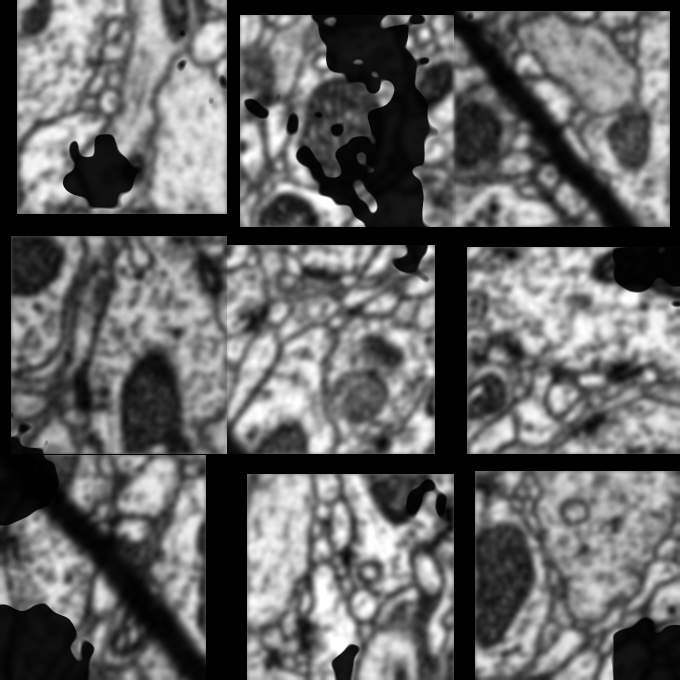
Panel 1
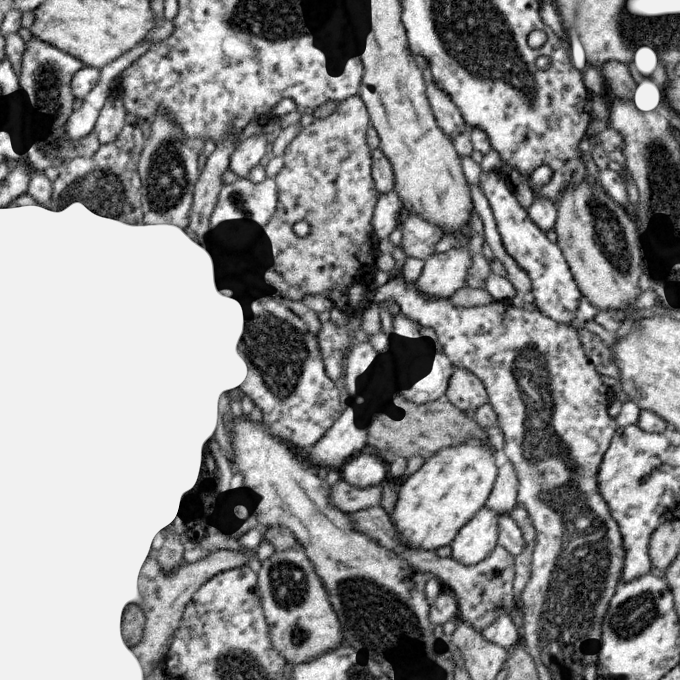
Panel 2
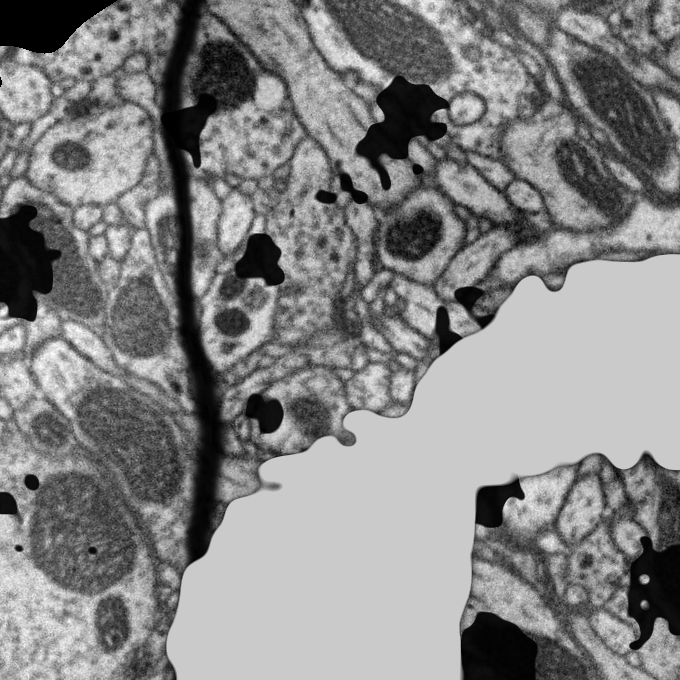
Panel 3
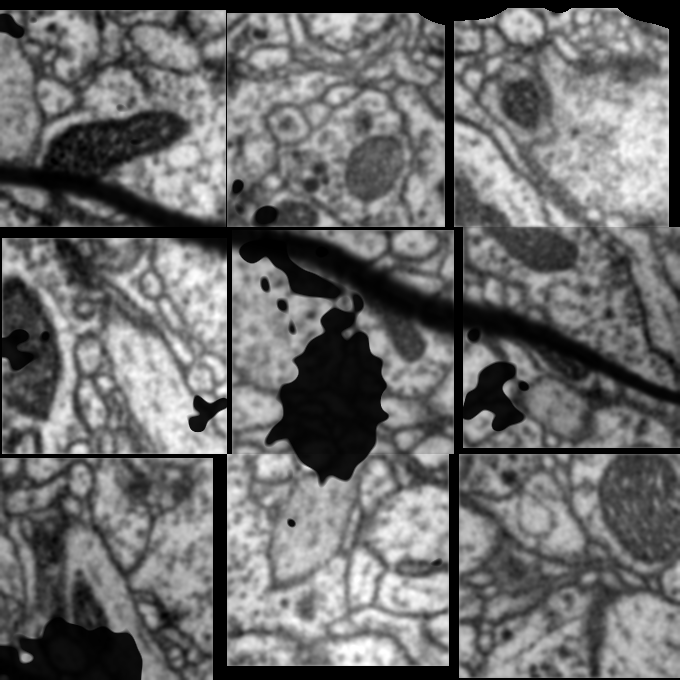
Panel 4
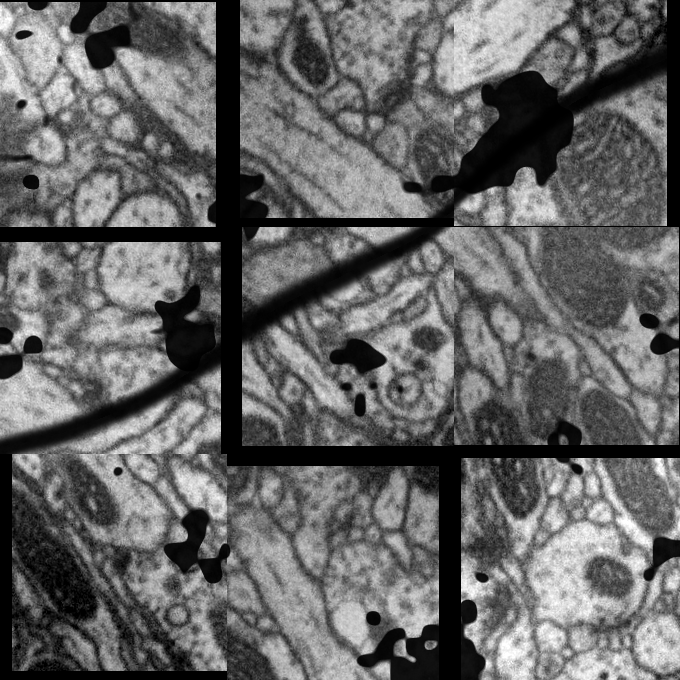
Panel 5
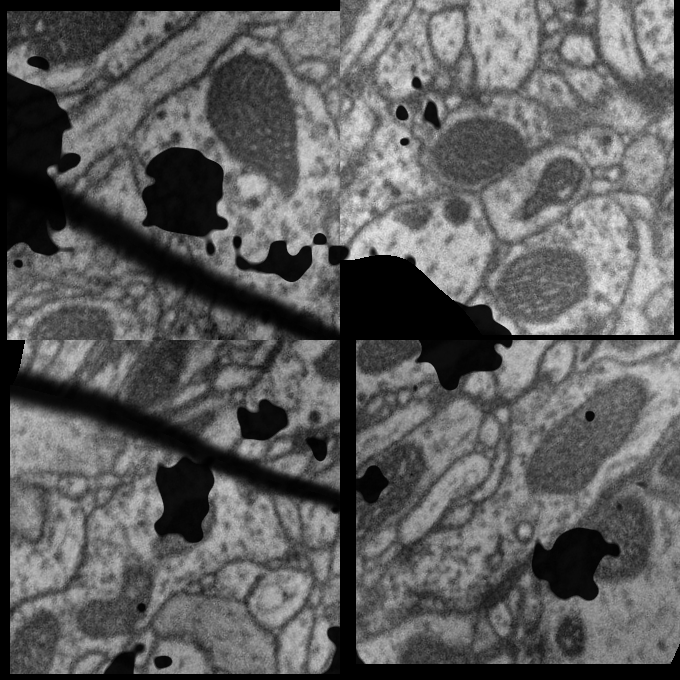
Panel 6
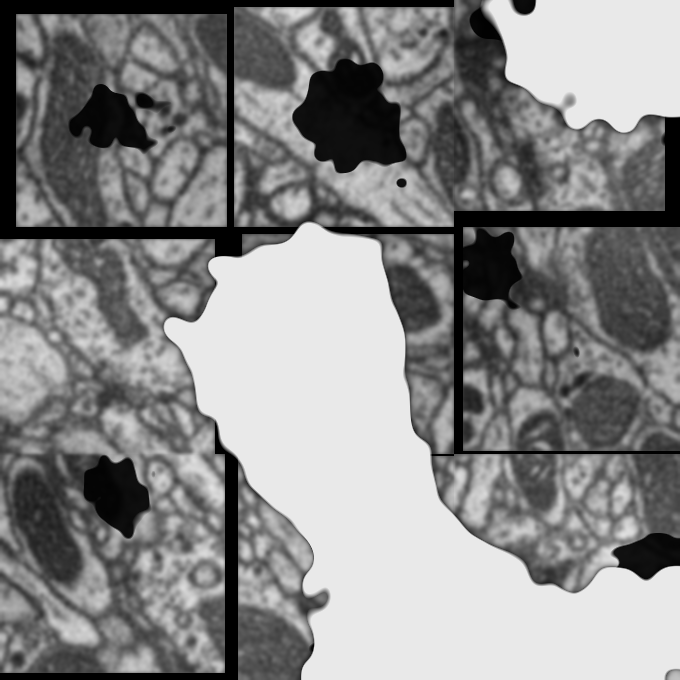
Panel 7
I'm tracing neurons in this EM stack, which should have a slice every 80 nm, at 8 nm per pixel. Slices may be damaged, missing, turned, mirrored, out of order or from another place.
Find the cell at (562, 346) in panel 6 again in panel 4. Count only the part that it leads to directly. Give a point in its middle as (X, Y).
(418, 240)

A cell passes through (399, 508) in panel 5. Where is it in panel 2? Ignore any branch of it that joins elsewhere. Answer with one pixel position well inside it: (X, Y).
(248, 153)

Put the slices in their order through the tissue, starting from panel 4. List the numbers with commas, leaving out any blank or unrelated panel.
4, 1, 6, 2, 7, 3, 5

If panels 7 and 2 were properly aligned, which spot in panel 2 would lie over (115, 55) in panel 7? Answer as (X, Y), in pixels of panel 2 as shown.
(520, 652)

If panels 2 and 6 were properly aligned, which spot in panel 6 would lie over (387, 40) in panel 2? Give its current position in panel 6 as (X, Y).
(146, 80)

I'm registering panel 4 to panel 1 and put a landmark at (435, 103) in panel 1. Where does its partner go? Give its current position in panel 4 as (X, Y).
(553, 510)

